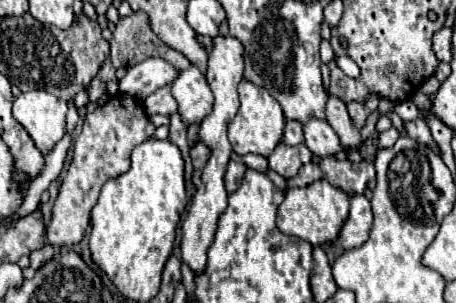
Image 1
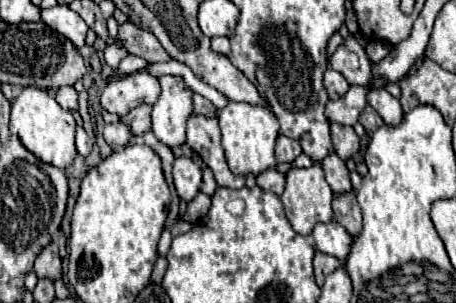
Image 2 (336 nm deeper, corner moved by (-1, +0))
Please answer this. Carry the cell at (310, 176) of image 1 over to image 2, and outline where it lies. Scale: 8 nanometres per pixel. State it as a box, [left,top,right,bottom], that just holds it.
[257,168,285,196]

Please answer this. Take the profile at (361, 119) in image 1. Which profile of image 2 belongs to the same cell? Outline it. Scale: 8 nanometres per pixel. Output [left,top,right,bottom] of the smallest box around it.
[325,68,349,100]

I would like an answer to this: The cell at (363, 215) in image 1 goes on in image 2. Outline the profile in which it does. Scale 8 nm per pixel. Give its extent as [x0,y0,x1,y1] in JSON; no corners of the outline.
[311,220,351,264]

